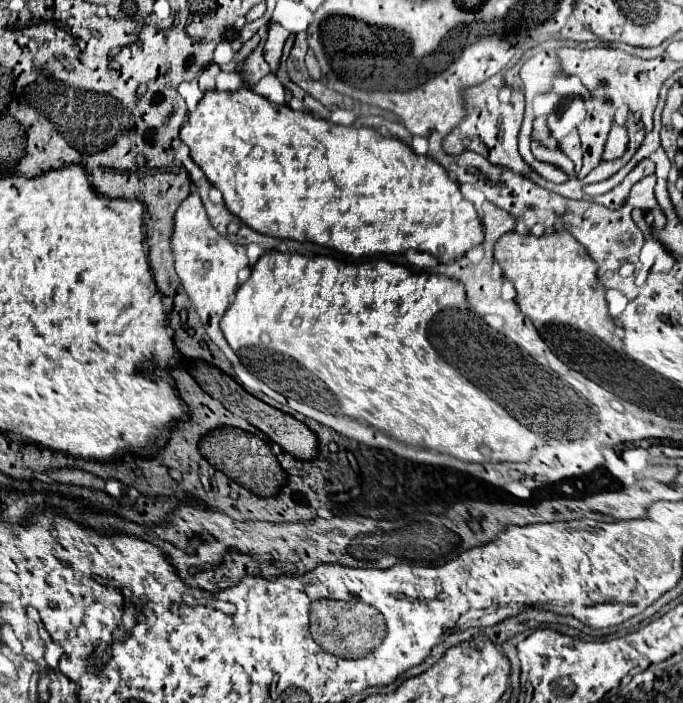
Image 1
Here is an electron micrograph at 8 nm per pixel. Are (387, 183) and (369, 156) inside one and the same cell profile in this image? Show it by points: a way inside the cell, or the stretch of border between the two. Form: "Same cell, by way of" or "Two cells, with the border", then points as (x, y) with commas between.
Same cell, by way of (380, 170)

